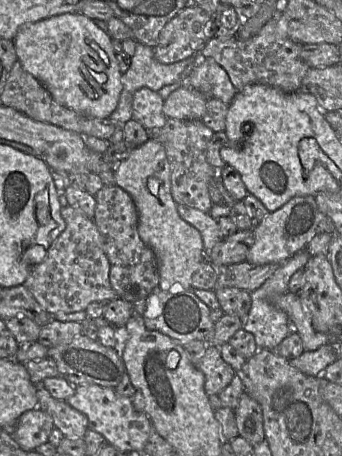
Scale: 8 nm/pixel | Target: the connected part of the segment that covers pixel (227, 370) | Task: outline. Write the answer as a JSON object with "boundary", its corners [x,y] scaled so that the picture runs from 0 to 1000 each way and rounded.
{"boundary":[[[605,757],[594,781],[570,800],[596,820],[596,846],[608,868],[637,866],[675,840],[690,818],[652,789],[643,761],[626,757]]]}

